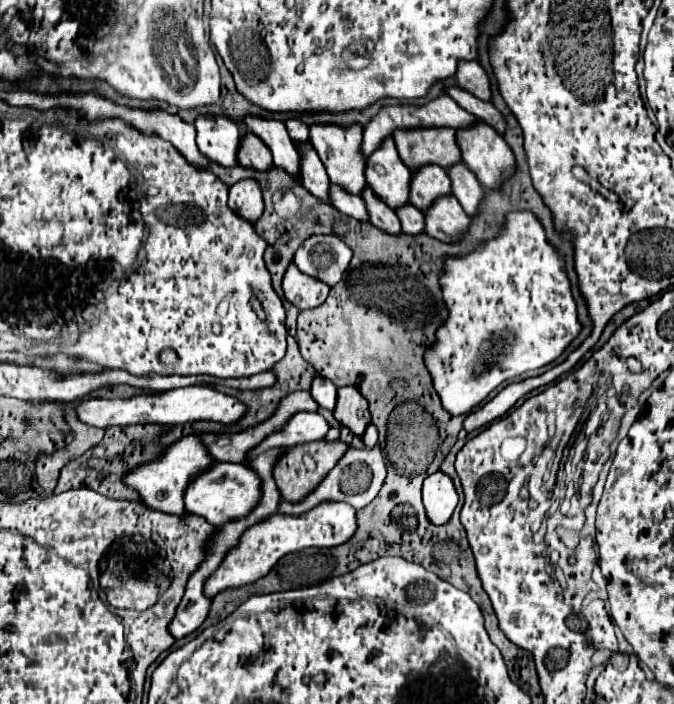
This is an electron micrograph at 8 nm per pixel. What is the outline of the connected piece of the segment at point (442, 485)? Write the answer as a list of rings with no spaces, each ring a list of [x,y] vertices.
[[[442,471],[426,477],[422,487],[422,499],[426,517],[432,525],[446,525],[458,505],[458,493],[454,489],[454,483]]]

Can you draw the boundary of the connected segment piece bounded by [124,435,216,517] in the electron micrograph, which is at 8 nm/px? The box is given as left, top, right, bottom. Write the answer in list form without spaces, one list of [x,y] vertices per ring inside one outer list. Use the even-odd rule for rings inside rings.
[[[190,435],[190,437],[182,437],[178,443],[170,445],[166,449],[166,453],[162,453],[162,457],[158,457],[156,461],[150,461],[148,465],[140,465],[140,469],[134,469],[132,473],[128,473],[128,479],[124,477],[124,483],[132,485],[132,489],[140,491],[140,495],[144,497],[144,503],[148,507],[162,511],[162,513],[172,513],[172,515],[184,517],[186,515],[186,509],[184,509],[186,487],[198,475],[206,473],[214,463],[216,463],[216,459],[208,453],[202,439]]]

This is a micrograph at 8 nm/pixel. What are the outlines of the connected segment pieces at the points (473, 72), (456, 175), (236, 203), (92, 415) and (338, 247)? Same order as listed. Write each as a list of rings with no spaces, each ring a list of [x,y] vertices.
[[[460,61],[458,73],[456,73],[456,83],[460,89],[472,93],[478,99],[484,99],[484,101],[492,99],[490,79],[478,61],[468,61],[468,63]]]
[[[456,165],[456,169],[448,169],[452,179],[452,195],[460,201],[462,209],[474,217],[478,213],[478,205],[484,199],[484,191],[476,179],[476,175],[466,165]]]
[[[244,179],[244,181],[238,181],[236,185],[232,185],[228,207],[236,215],[246,219],[248,223],[256,223],[264,213],[262,193],[260,193],[260,187],[256,185],[256,181]]]
[[[182,387],[170,389],[154,395],[140,395],[132,399],[90,399],[78,405],[78,419],[92,425],[92,427],[110,427],[110,425],[132,425],[132,423],[162,423],[162,425],[182,425],[192,421],[214,421],[222,425],[238,423],[246,413],[248,407],[230,395],[224,395],[212,387]]]
[[[314,235],[300,245],[294,257],[294,265],[302,273],[320,279],[328,287],[334,287],[344,279],[350,259],[352,249],[340,237]]]

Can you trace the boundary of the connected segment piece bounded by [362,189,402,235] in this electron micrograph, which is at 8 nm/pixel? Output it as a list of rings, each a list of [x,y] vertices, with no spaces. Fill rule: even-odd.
[[[364,189],[362,193],[366,205],[368,205],[368,213],[370,213],[370,223],[374,227],[378,227],[380,231],[388,233],[388,235],[400,235],[400,219],[396,213],[392,213],[392,209],[388,209],[382,201],[376,201],[376,195],[372,193],[372,189]]]

